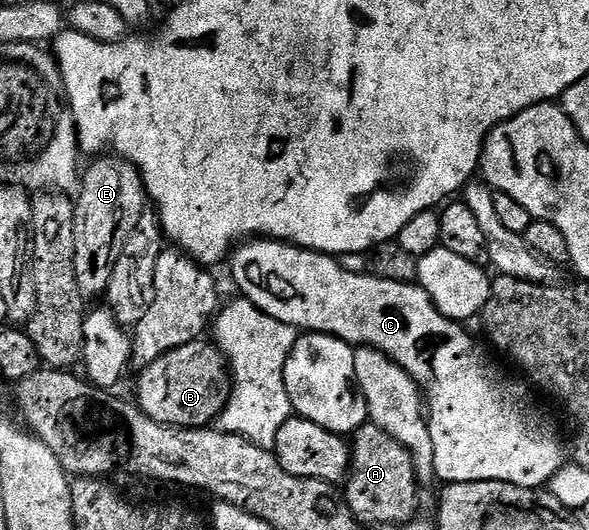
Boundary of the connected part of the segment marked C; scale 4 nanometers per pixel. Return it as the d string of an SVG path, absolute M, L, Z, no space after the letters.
M249 240L244 244L238 245L232 251L231 263L233 262L233 282L241 289L240 293L251 304L255 304L267 316L275 320L283 320L283 324L296 326L298 331L312 332L315 334L330 334L336 338L342 338L354 348L370 346L372 350L383 352L392 362L399 364L407 376L411 376L417 383L422 395L427 399L427 421L429 431L431 432L431 444L435 444L435 464L433 473L438 479L442 478L442 483L451 482L506 482L515 484L523 488L536 490L549 484L552 478L567 462L567 450L561 447L561 438L555 431L545 430L537 426L537 410L533 407L533 402L529 399L530 387L526 385L520 377L512 378L509 374L504 374L491 359L485 355L485 350L468 334L466 328L460 322L454 322L453 319L443 316L439 308L427 296L427 292L420 284L397 283L395 280L379 278L372 272L366 274L356 274L349 272L341 266L340 261L332 254L320 254L318 250L305 250L302 246L293 246L289 242L279 242L276 240Z

